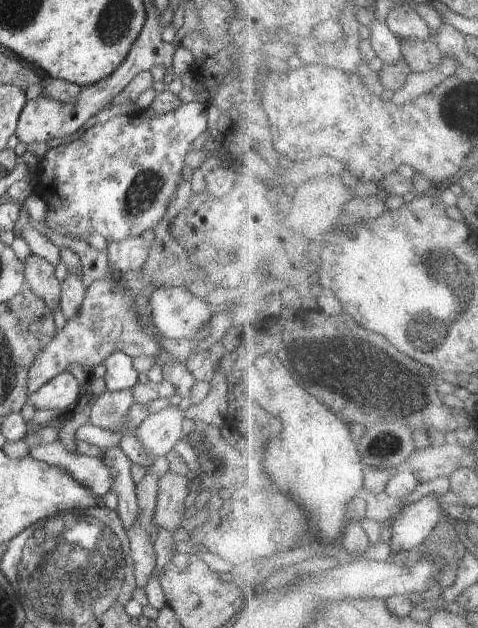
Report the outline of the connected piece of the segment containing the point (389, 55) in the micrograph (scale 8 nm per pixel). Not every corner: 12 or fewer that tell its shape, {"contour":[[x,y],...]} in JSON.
{"contour":[[375,20],[371,43],[383,64],[403,62],[404,39]]}

